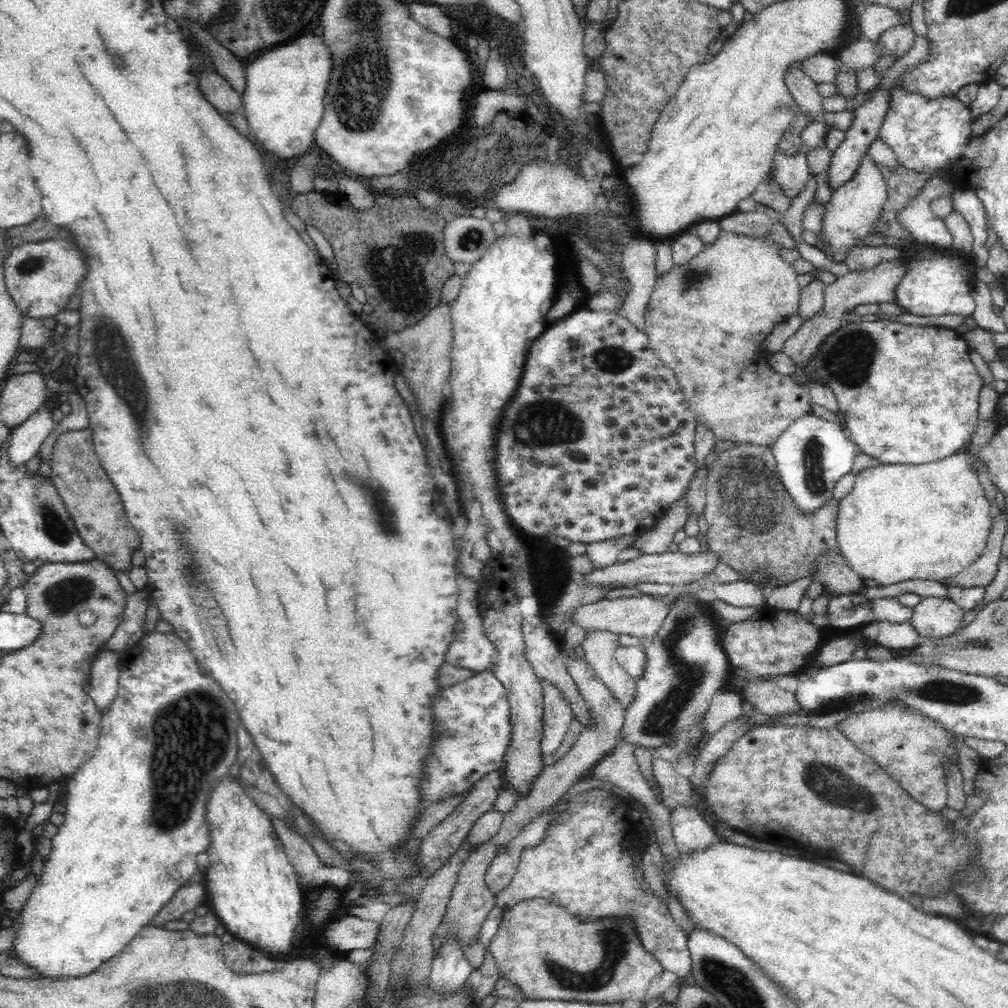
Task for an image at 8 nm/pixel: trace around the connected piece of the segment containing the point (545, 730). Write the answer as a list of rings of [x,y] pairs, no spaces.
[[[544,680],[540,683],[543,688],[541,755],[550,756],[562,746],[572,720],[572,713],[568,701],[562,699],[556,687],[552,687]]]

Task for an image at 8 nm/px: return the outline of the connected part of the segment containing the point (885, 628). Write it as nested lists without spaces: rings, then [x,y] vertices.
[[[876,620],[876,623],[878,633],[874,642],[891,651],[912,648],[921,639],[910,620],[902,624],[894,624],[887,620]]]

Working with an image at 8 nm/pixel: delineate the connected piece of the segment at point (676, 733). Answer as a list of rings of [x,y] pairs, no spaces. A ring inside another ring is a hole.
[[[697,593],[695,596],[692,594],[687,597],[679,596],[669,604],[668,614],[660,630],[652,636],[651,641],[640,644],[646,664],[644,664],[644,672],[635,679],[636,692],[634,692],[634,700],[625,710],[625,721],[620,732],[622,737],[626,737],[635,746],[650,751],[678,746],[680,743],[684,752],[693,754],[699,750],[706,740],[702,719],[708,712],[714,695],[726,689],[727,678],[732,676],[734,671],[718,639],[715,625],[715,615],[710,603],[700,600]]]

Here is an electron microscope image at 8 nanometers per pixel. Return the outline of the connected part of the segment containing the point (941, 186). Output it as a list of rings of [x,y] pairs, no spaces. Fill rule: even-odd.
[[[929,179],[920,194],[902,208],[900,224],[912,233],[914,241],[937,251],[953,247],[952,235],[948,233],[944,221],[932,213],[930,203],[937,198],[950,196],[954,189],[953,184],[943,179]]]

